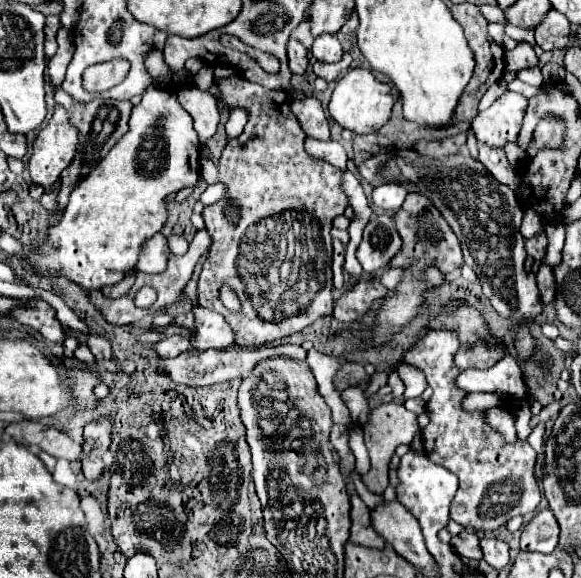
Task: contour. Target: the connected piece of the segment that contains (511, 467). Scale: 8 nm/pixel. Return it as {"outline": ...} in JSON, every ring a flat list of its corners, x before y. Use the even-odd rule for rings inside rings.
{"outline":[[431,329,423,339,419,339,405,353,405,363,413,363,415,367,423,369,427,383,433,387,433,395,427,401,427,411,425,411,429,417,429,425,421,431,421,437,423,437,423,447,425,447,427,457,431,457,433,463,443,465,445,469,449,469,451,473,455,473,459,477,459,489,451,503,451,519,463,527,471,527,477,531,493,531,493,529,503,527,511,517,529,515,529,513,533,513,533,509,537,509,539,499,541,499,539,483,535,477,537,453,529,443,523,443,519,439,509,443,499,431,495,431,491,425,487,425,487,421,485,421,487,409,465,411,461,407,461,401,467,397,467,391,459,389,455,383,455,379,461,371,455,367,453,357,459,351,459,347,461,347,461,341,455,331]]}

